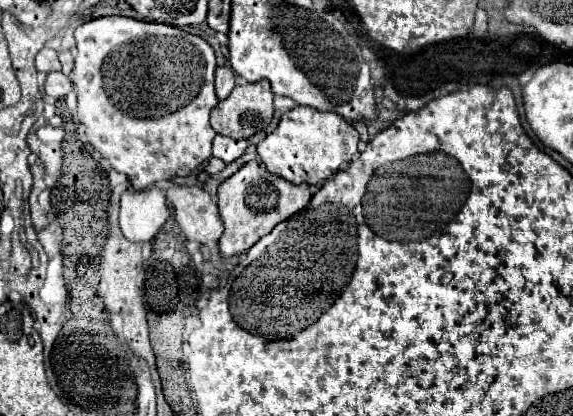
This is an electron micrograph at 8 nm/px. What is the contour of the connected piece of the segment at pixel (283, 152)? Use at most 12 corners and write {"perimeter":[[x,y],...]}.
{"perimeter":[[287,110],[257,144],[271,174],[325,182],[357,154],[335,112]]}

